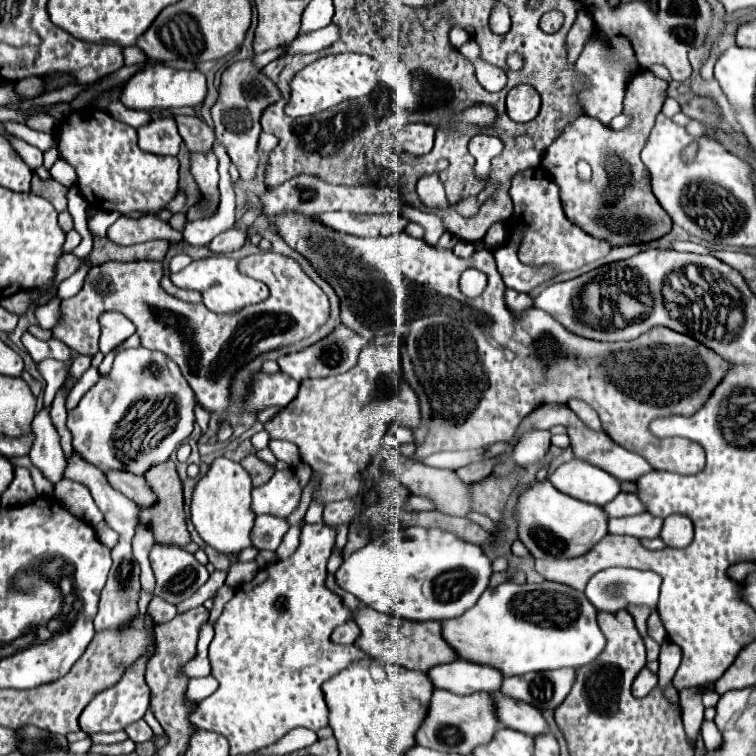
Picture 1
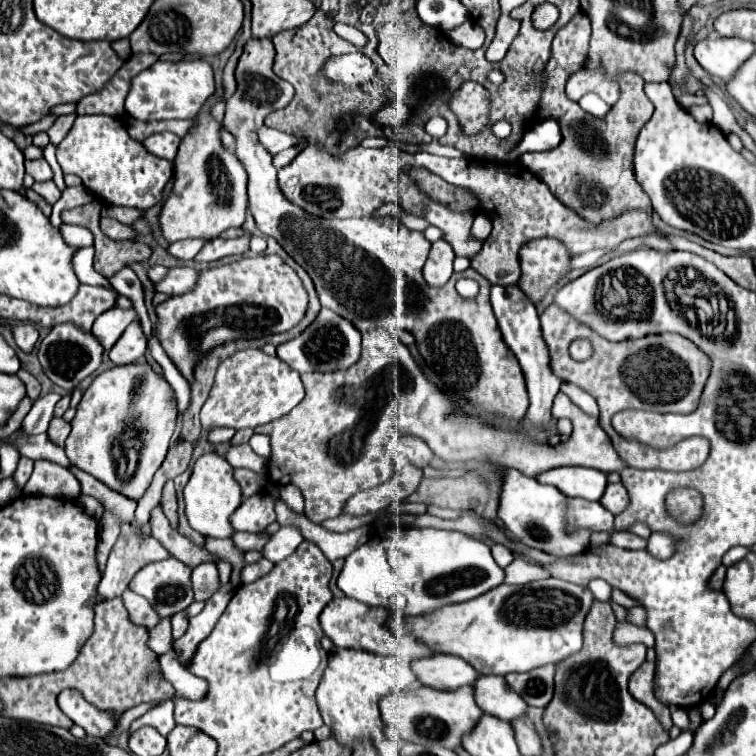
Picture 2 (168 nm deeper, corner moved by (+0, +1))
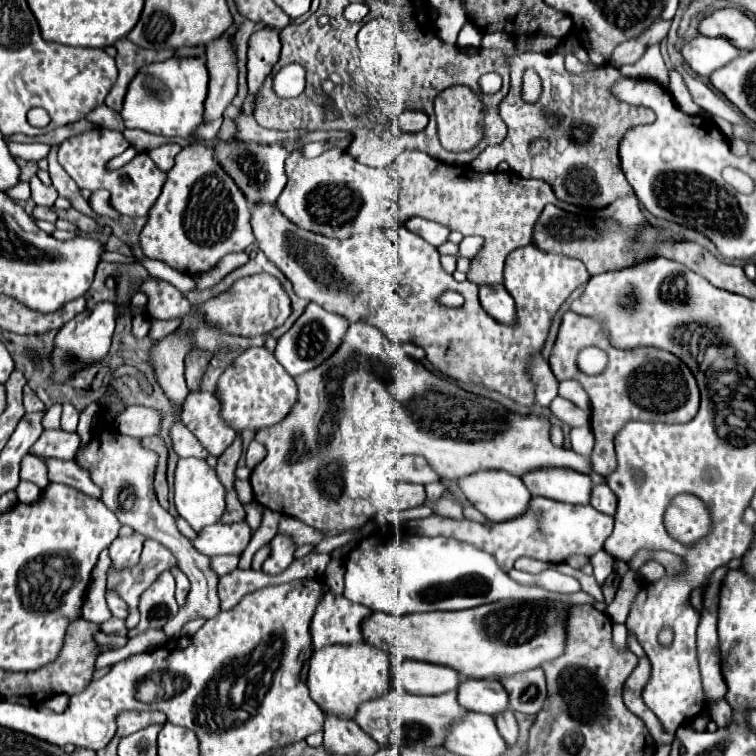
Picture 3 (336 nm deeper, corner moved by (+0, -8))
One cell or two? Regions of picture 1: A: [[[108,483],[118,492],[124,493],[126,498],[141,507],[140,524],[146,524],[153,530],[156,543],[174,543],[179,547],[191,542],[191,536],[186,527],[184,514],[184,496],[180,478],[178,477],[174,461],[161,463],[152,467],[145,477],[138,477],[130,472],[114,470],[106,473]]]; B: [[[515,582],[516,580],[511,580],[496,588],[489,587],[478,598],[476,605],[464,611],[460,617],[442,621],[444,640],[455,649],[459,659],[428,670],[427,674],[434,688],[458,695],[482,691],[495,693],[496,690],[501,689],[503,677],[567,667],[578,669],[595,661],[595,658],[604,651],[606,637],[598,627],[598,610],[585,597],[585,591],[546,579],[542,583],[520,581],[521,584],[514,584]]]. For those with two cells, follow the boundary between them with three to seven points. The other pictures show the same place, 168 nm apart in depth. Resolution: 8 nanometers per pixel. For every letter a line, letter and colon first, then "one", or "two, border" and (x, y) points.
A: two, border (145, 477), (144, 479), (154, 493), (156, 501), (153, 505), (141, 509)
B: two, border (459, 659), (462, 658), (474, 663), (495, 667), (503, 676)

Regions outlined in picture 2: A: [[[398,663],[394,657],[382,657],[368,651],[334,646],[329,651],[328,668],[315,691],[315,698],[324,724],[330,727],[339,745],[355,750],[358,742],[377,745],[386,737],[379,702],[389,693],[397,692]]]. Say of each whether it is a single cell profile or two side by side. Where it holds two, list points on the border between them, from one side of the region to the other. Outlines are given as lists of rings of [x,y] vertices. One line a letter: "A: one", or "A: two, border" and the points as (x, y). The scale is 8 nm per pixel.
A: one

